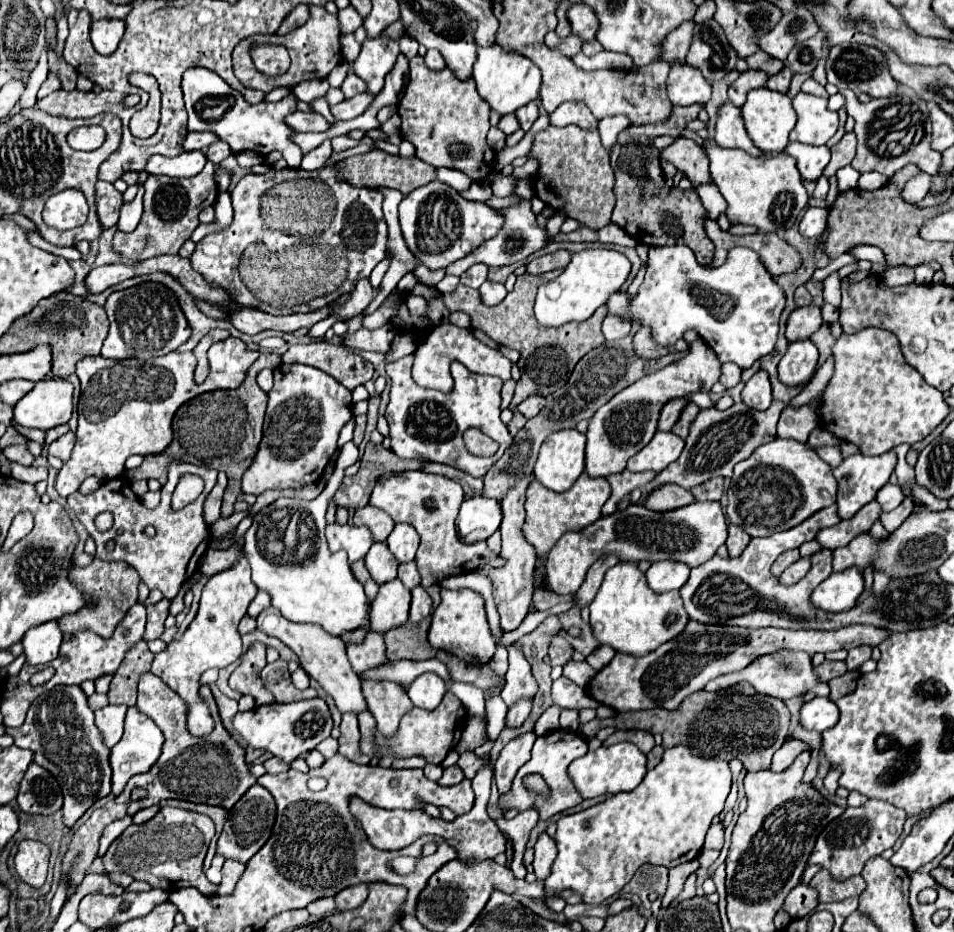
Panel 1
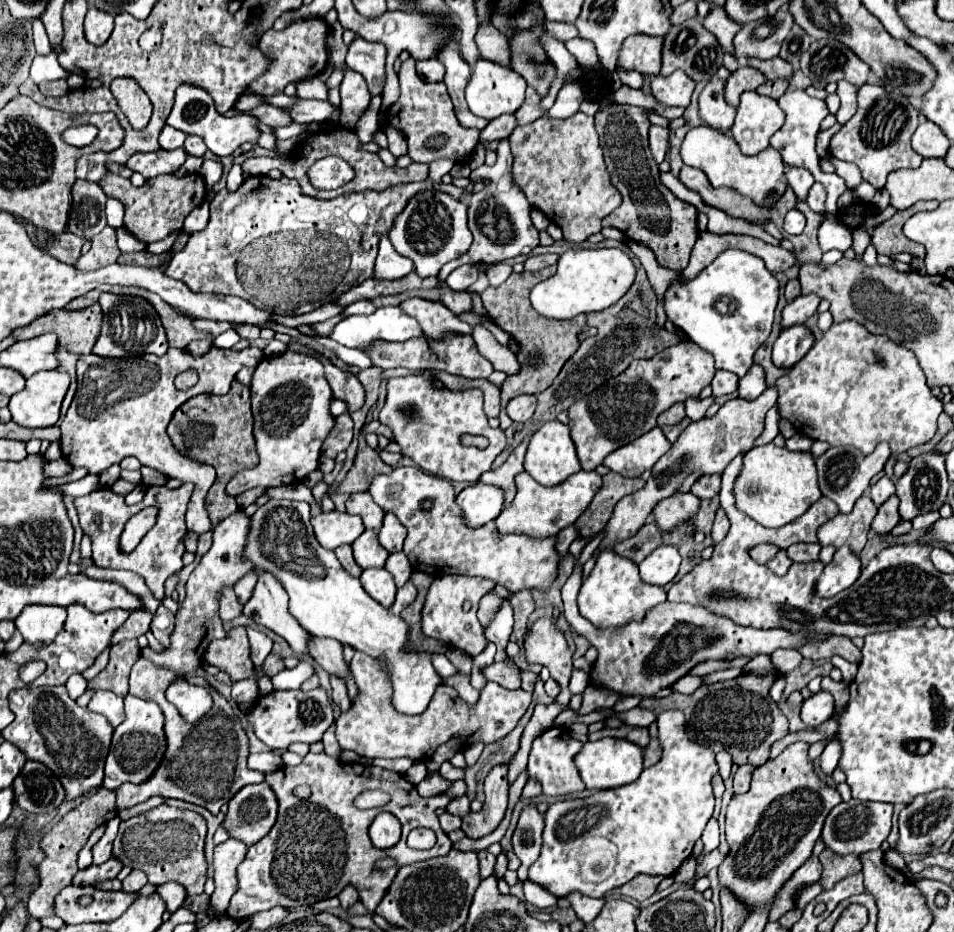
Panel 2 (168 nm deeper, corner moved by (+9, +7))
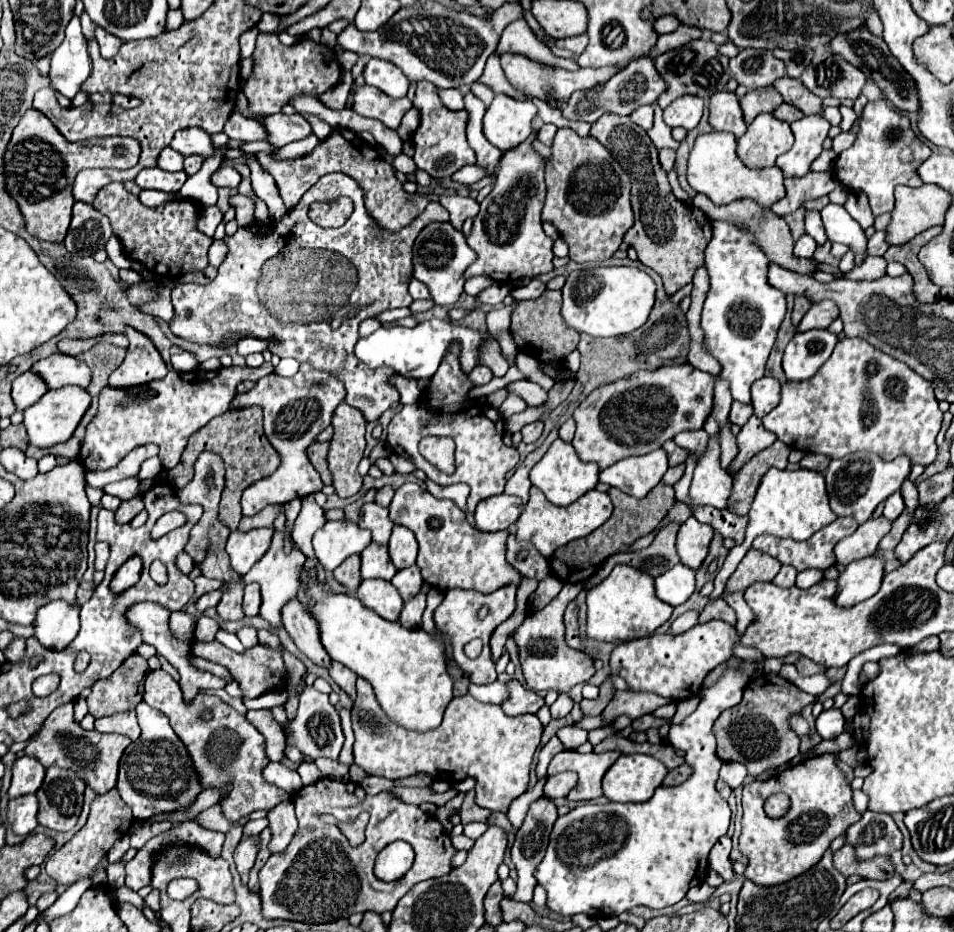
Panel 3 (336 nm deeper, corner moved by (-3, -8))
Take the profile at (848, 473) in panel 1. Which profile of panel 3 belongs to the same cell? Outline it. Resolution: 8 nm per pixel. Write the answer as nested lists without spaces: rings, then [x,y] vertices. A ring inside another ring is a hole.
[[[852,453],[842,459],[834,459],[826,471],[830,507],[840,517],[854,517],[858,523],[866,523],[874,513],[876,505],[900,489],[908,473],[910,459],[904,455],[896,457],[894,461],[878,459],[878,455],[874,453]]]

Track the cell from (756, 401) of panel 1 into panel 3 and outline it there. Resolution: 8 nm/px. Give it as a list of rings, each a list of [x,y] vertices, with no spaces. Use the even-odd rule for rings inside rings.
[[[762,377],[754,383],[752,407],[756,417],[768,415],[780,401],[780,381],[774,377]]]

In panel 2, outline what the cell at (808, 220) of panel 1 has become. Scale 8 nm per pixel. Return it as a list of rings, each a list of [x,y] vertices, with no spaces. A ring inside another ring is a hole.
[[[790,210],[786,214],[784,232],[788,232],[788,234],[802,234],[804,226],[806,226],[806,218],[804,218],[804,214],[800,210]]]

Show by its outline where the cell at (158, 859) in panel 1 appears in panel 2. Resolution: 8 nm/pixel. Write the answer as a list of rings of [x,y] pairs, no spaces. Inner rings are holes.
[[[162,804],[120,824],[120,834],[114,840],[114,856],[122,860],[124,866],[144,870],[150,884],[160,886],[166,882],[178,882],[184,886],[186,896],[194,896],[204,892],[208,878],[204,842],[206,822],[200,814]]]

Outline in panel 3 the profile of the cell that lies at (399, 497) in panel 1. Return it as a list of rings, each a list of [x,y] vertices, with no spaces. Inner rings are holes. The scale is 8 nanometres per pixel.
[[[404,483],[396,489],[390,503],[390,519],[396,525],[408,527],[420,545],[416,565],[422,571],[426,583],[438,591],[446,589],[474,589],[480,593],[492,593],[498,587],[522,583],[522,575],[506,561],[506,539],[508,531],[482,533],[466,521],[462,509],[450,499],[436,499],[418,483]]]

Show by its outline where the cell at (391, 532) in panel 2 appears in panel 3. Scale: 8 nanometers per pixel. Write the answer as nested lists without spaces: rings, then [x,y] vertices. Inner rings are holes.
[[[396,525],[388,543],[390,549],[390,559],[394,561],[396,569],[404,569],[416,563],[416,553],[418,553],[418,543],[414,539],[414,533],[406,527]]]

